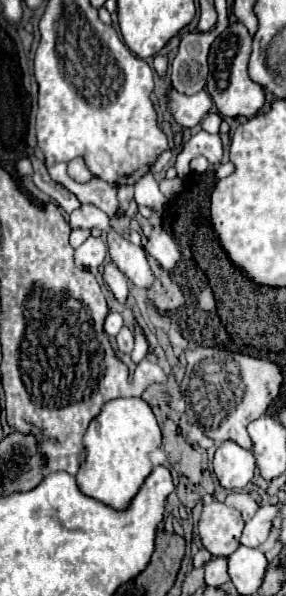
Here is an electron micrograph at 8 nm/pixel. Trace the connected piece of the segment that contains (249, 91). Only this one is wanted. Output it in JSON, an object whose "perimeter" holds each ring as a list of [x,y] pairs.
{"perimeter":[[[242,23],[228,25],[228,29],[216,37],[210,47],[208,63],[210,75],[206,83],[206,91],[214,99],[218,113],[222,117],[254,117],[264,105],[264,89],[248,77],[248,59],[252,51],[252,37]]]}

